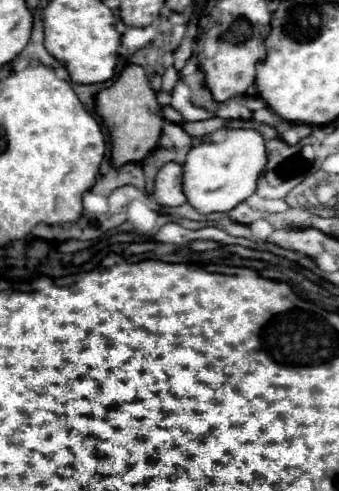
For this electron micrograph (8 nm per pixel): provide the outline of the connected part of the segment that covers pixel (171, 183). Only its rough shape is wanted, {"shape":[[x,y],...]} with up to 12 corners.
{"shape":[[168,162],[154,180],[160,206],[182,206],[182,166]]}

